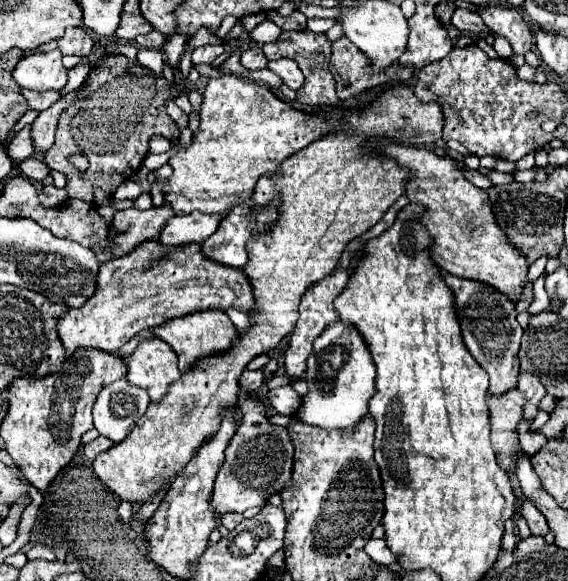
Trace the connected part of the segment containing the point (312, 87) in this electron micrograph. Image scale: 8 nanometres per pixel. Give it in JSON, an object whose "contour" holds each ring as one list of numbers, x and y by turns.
{"contour":[[283,31,275,43,265,43,263,53,269,61,273,59,293,59,305,75,303,87,297,91,297,101,305,105,335,105,339,103,335,93,335,81,329,71,329,57,331,57,331,41,323,33,305,31]]}

